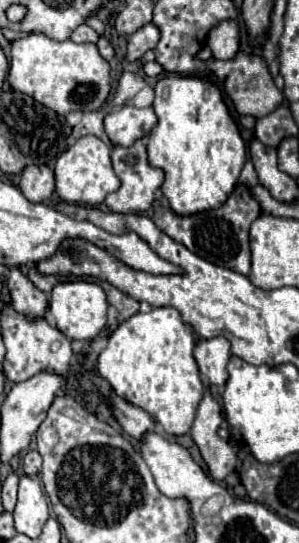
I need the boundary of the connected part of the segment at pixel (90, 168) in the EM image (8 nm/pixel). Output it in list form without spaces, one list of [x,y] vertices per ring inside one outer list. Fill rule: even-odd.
[[[81,137],[73,147],[63,151],[55,163],[55,185],[57,195],[67,203],[77,205],[101,205],[103,199],[119,189],[119,179],[111,167],[111,149],[99,137]]]

